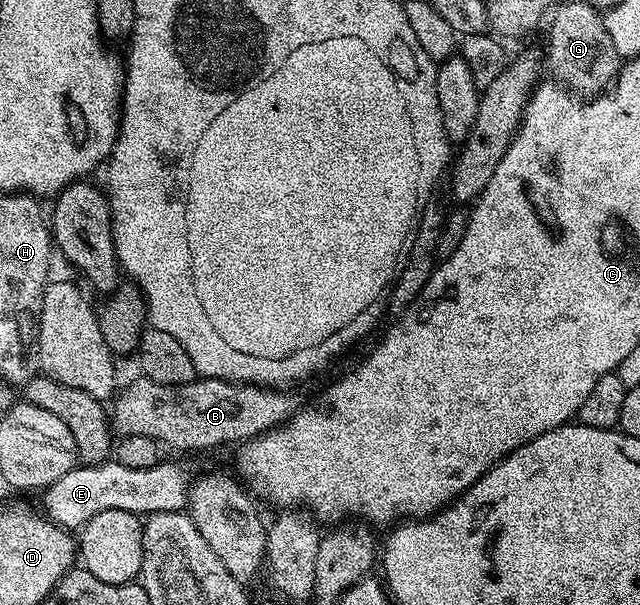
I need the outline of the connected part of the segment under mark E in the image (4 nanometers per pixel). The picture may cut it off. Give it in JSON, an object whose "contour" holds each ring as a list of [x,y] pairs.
{"contour":[[[113,462],[82,464],[64,478],[56,478],[41,493],[40,508],[55,524],[67,530],[81,530],[96,514],[104,510],[128,510],[139,518],[151,512],[180,512],[187,507],[192,475],[182,464],[159,462],[148,470],[132,470],[132,466],[120,466]]]}

